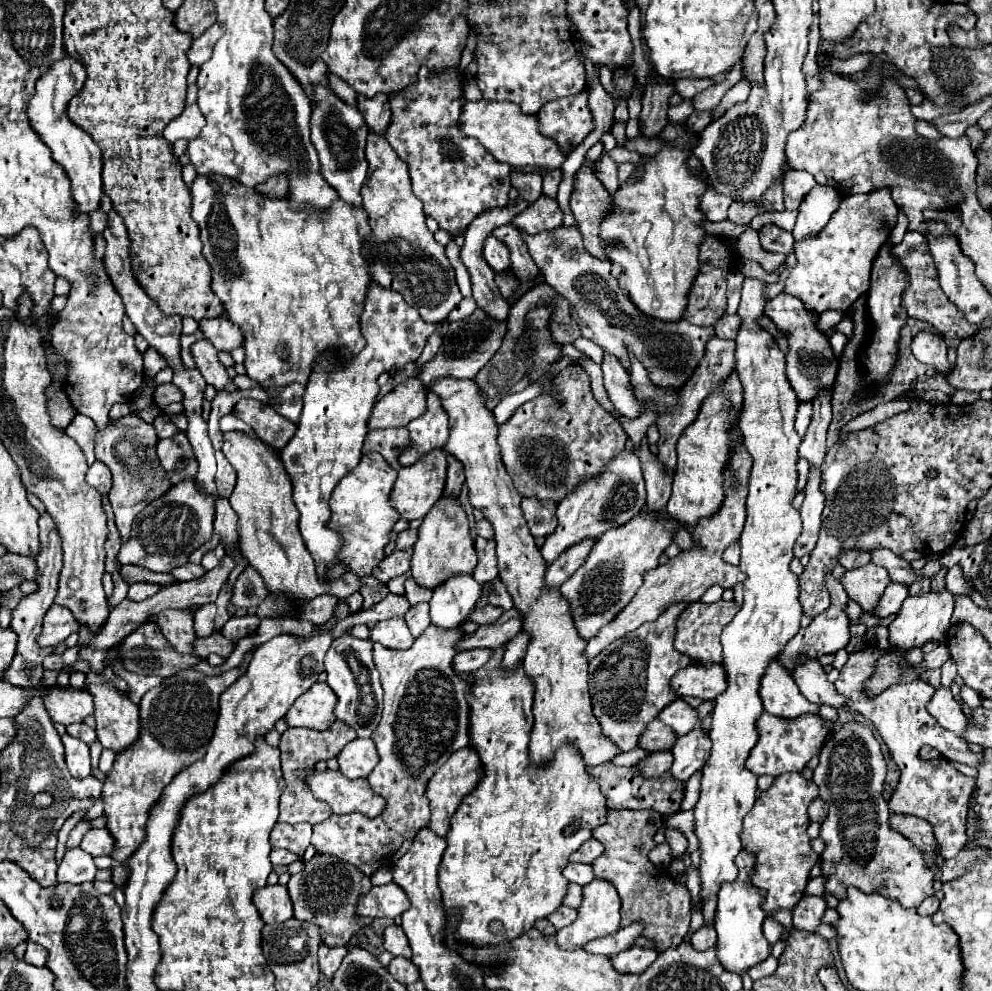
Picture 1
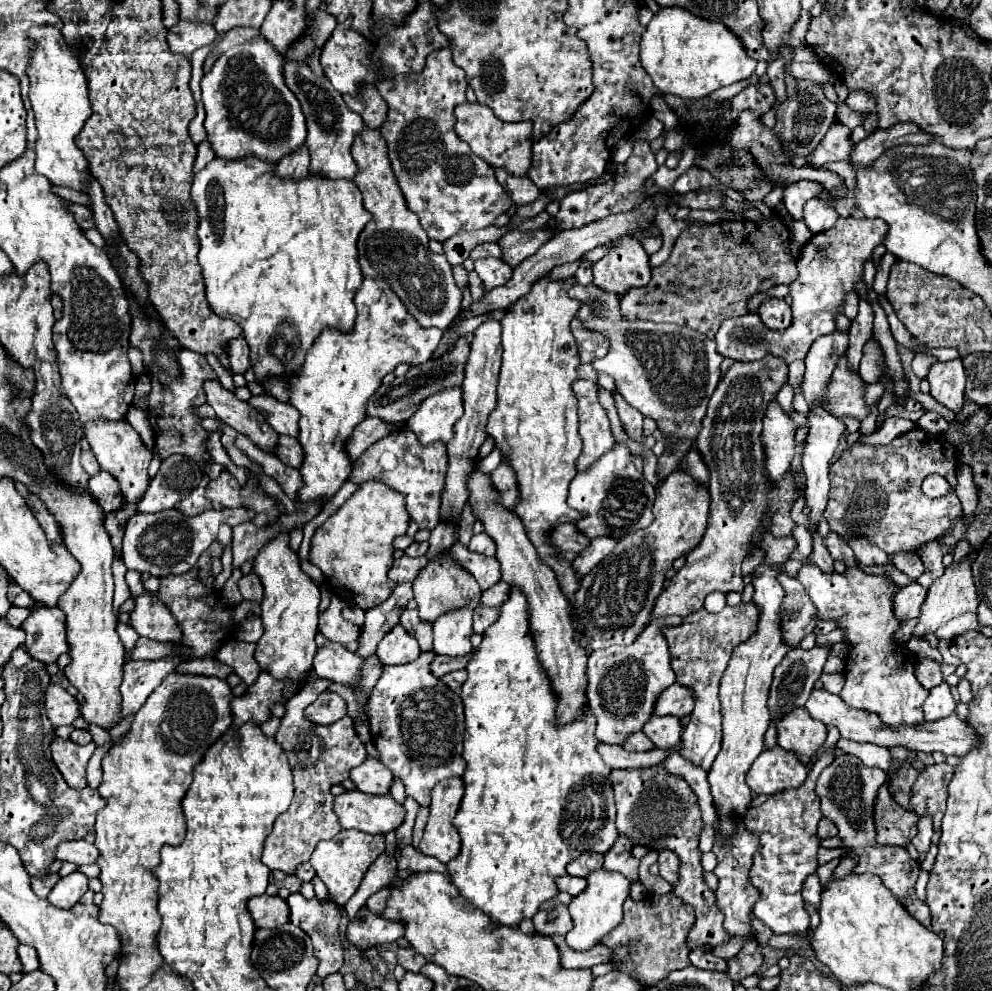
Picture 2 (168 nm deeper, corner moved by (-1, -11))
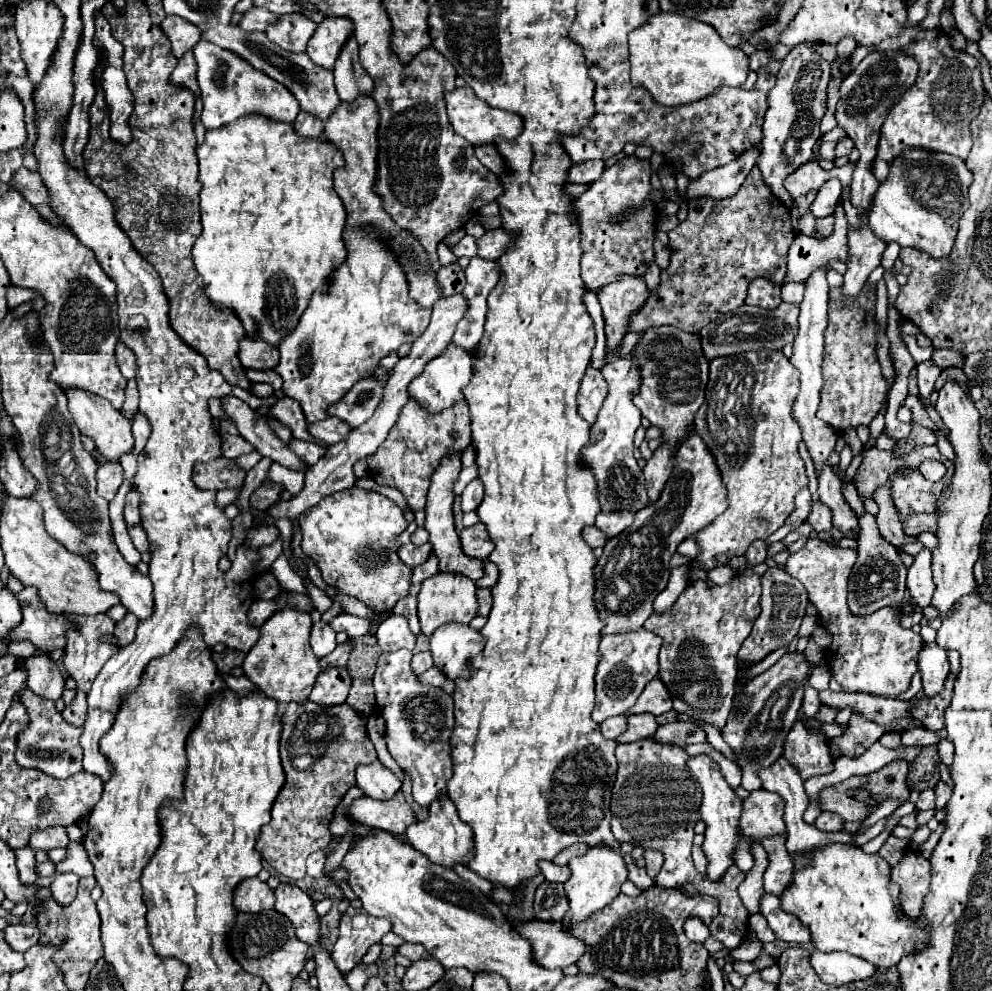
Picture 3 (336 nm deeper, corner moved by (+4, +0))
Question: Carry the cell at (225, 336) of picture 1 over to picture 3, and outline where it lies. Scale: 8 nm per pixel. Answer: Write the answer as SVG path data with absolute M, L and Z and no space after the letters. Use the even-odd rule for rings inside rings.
M243 337L241 345L239 345L239 361L243 367L251 367L251 369L271 369L279 363L277 357L277 347L261 341L261 339L251 339L251 337Z

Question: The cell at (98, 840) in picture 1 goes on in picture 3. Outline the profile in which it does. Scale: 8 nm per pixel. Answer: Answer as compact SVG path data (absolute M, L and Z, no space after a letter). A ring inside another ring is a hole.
M51 827L51 829L43 829L43 831L35 831L31 835L29 847L31 849L57 849L57 847L67 847L71 843L71 839L67 837L65 827Z

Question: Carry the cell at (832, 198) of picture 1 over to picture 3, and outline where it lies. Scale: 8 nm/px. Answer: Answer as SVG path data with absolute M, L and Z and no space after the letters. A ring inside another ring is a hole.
M829 179L825 181L825 185L821 185L821 189L815 195L815 201L811 203L811 213L815 217L829 217L835 211L835 205L839 201L841 195L841 181L839 179Z

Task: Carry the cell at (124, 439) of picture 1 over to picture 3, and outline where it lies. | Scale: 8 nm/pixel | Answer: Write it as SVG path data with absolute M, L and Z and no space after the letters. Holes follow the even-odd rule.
M69 389L65 393L67 393L67 399L69 399L69 411L71 411L73 421L77 423L79 431L95 441L97 451L107 461L119 461L121 455L133 451L131 421L127 417L123 417L117 409L113 409L109 405L109 401L105 401L103 397L93 397L91 393L85 393L85 391L79 391L79 389Z

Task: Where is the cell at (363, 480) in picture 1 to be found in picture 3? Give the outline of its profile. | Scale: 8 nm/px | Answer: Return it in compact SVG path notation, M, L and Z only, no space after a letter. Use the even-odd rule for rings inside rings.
M361 487L343 489L341 493L333 493L333 497L319 501L313 509L309 509L309 513L303 513L299 517L299 525L303 533L303 553L317 563L327 585L333 585L339 591L361 599L367 607L377 611L391 611L393 605L407 595L411 585L411 569L397 557L399 545L395 543L395 535L407 529L407 521L403 519L403 511L385 495Z

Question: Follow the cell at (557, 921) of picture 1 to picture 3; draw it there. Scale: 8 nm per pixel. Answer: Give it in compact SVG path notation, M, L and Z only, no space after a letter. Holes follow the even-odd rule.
M541 883L537 887L537 895L535 895L535 917L541 921L561 921L565 911L569 909L565 891L561 883Z

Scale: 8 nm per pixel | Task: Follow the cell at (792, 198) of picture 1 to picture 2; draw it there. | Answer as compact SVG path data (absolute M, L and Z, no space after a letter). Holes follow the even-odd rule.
M800 180L800 182L792 182L786 186L784 190L784 206L788 208L790 216L794 220L802 218L802 206L806 204L806 200L816 198L822 190L822 184L818 182L810 182L810 180Z

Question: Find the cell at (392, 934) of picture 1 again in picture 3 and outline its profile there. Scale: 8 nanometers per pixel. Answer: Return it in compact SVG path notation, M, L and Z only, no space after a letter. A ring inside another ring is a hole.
M403 943L403 945L397 949L397 953L405 955L405 957L411 959L411 961L419 961L419 959L427 959L427 957L429 957L429 953L425 951L423 945L413 945L413 943Z

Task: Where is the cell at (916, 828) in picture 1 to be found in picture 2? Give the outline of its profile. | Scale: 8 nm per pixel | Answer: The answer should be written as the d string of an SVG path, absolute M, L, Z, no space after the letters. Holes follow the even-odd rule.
M888 780L878 790L874 800L874 824L876 824L876 840L878 844L904 846L910 842L910 828L920 820L916 812L904 810L890 794Z

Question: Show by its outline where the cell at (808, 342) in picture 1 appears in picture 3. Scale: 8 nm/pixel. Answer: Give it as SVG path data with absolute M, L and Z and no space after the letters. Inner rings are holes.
M753 279L747 289L747 305L757 305L761 309L777 309L781 303L781 287L767 279Z

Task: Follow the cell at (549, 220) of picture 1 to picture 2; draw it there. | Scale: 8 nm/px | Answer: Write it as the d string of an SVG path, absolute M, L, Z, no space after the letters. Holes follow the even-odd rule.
M508 230L500 240L502 248L502 260L516 268L524 258L538 252L542 244L546 244L552 238L552 232L548 230L532 230L532 232L520 232L520 230Z

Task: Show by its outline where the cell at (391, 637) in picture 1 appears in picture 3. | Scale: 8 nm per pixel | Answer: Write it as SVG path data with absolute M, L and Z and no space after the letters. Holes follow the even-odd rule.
M389 615L375 633L377 643L383 653L399 651L399 649L413 649L415 647L415 635L409 631L407 619L399 615Z

